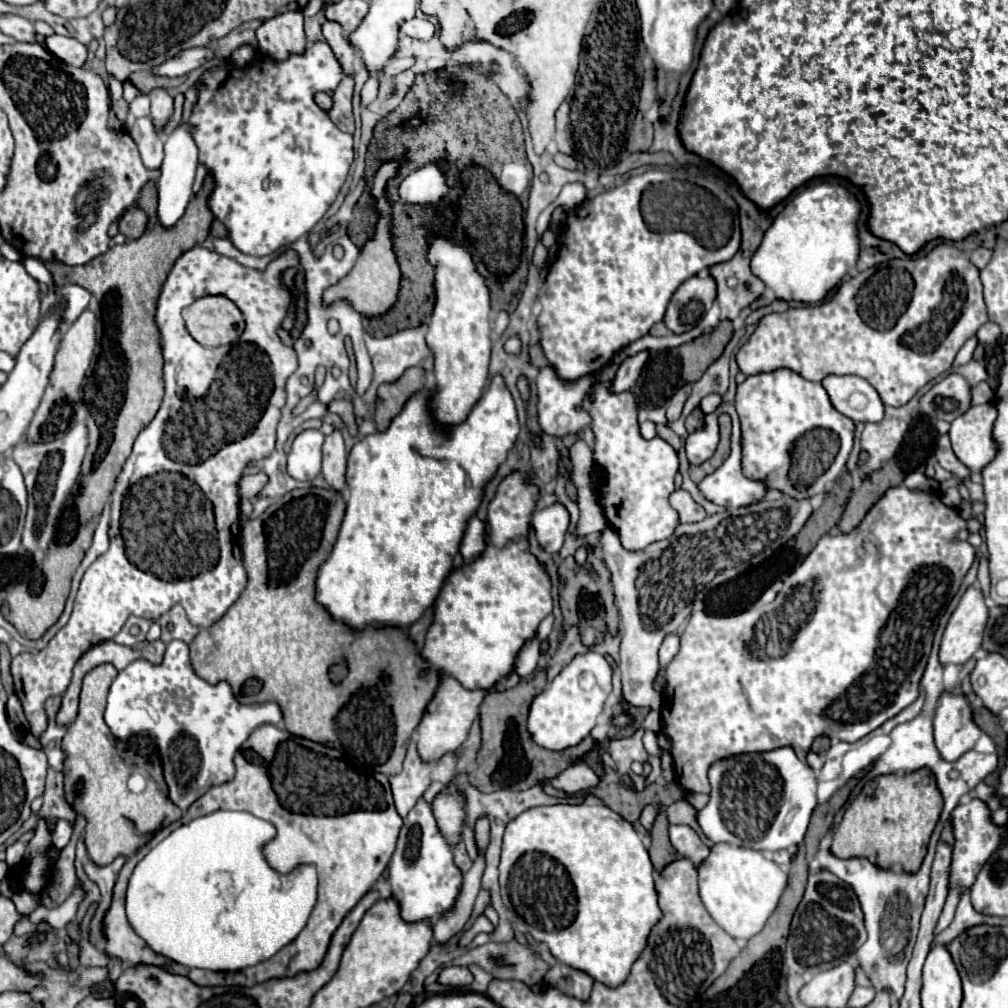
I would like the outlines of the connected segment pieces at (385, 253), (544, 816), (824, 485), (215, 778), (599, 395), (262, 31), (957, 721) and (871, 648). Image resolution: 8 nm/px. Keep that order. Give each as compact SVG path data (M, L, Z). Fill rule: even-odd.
M390 159L390 163L382 163L382 167L378 169L378 173L370 185L370 195L374 197L374 211L378 215L374 235L360 249L360 257L358 257L356 265L352 267L352 271L342 281L338 281L334 287L328 287L324 291L324 295L322 295L324 307L330 307L332 303L346 299L364 317L382 315L382 311L390 311L390 307L394 307L394 299L398 299L398 283L402 281L402 273L398 271L398 259L394 259L394 241L390 235L392 203L386 195L386 185L392 177L398 175L400 167L402 167L402 163L394 163L394 159Z
M558 803L558 805L542 805L542 807L532 807L530 811L524 811L522 815L518 815L516 819L512 819L506 825L506 833L504 833L504 843L502 843L502 859L500 859L500 893L502 893L502 901L506 907L510 907L516 917L518 923L536 939L542 941L550 947L550 953L574 967L580 969L584 973L588 973L592 979L616 987L620 985L628 973L632 963L638 959L638 955L642 953L642 949L646 947L646 939L650 929L654 927L654 923L660 919L662 911L658 907L656 901L656 889L654 889L654 865L650 861L648 849L642 843L642 837L638 835L638 831L632 827L632 823L628 823L622 815L618 815L616 811L612 811L606 805L588 805L588 803L580 803L580 805L568 805L568 803Z
M776 369L770 373L750 375L746 377L744 383L738 385L734 407L740 415L740 425L742 425L742 471L748 479L760 481L768 489L776 489L792 499L814 499L818 495L824 495L828 491L828 485L834 483L838 475L846 469L846 461L854 443L854 423L834 409L834 405L830 403L830 395L820 383L808 381L790 369ZM804 435L806 435L806 457L802 457L802 461L806 461L804 469L810 473L810 477L806 481L800 475L800 479L792 481L790 453L794 449L794 443Z
M172 641L166 647L160 665L140 659L122 669L112 681L104 717L112 733L120 739L128 739L130 735L148 735L156 739L170 799L182 811L212 785L226 783L234 777L234 753L256 727L264 723L278 725L282 721L276 703L240 705L228 683L210 685L200 679L190 665L188 645L182 641Z
M610 383L594 385L594 403L588 403L584 399L584 409L592 415L592 431L596 435L594 445L594 461L602 467L602 485L600 485L600 505L604 509L606 519L610 521L610 527L614 527L620 535L620 541L626 549L638 551L646 545L666 539L672 535L672 531L678 525L678 513L668 505L668 497L674 491L674 475L678 473L678 455L676 451L664 441L664 439L652 439L644 441L638 433L638 419L636 419L636 401L630 391L612 395L608 393Z
M286 11L266 19L256 29L256 39L260 51L274 61L284 61L292 53L302 53L306 49L302 11Z
M944 691L940 701L934 717L934 741L942 759L952 763L974 747L982 731L972 721L972 709L962 695Z
M904 485L890 487L866 513L866 517L850 531L842 533L836 531L834 535L826 533L816 547L810 551L810 555L782 581L782 589L776 595L776 599L766 605L762 613L742 611L736 615L708 615L704 611L692 613L682 637L680 637L680 651L666 667L666 689L664 689L664 707L662 707L662 731L672 743L672 757L674 757L674 775L678 775L678 783L684 791L690 793L710 793L708 791L708 767L724 757L732 757L738 753L752 753L752 751L770 751L778 747L790 745L796 755L804 761L812 741L818 735L826 737L838 737L848 743L856 743L880 725L884 725L888 719L896 717L904 707L908 707L912 701L918 699L918 685L920 677L924 673L930 649L932 649L932 637L938 627L940 615L944 611L944 605L952 601L958 587L962 585L964 575L974 563L976 553L968 553L968 543L956 543L954 537L962 527L970 527L970 533L980 531L980 523L976 519L962 519L960 511L956 507L948 507L944 501L940 501L940 495L936 491L924 491L924 489L908 489Z

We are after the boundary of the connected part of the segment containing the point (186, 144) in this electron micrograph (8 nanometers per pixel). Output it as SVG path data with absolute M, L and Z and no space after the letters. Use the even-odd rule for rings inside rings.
M182 123L164 141L164 163L160 167L160 179L156 181L156 187L158 187L156 215L158 215L158 221L162 227L168 229L168 227L176 225L176 221L184 215L184 211L190 203L190 197L192 197L192 183L194 183L196 167L198 167L198 149L190 135L190 127L186 123Z

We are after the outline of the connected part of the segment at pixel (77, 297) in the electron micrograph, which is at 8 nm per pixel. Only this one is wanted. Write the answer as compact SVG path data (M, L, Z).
M66 285L58 291L58 295L64 297L64 301L66 301L66 309L64 309L64 315L62 315L66 323L72 323L74 319L78 319L78 315L88 307L90 297L92 297L80 285Z

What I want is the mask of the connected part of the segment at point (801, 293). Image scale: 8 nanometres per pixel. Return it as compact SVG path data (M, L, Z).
M816 183L800 191L764 233L762 245L752 255L752 273L758 275L778 299L818 303L840 283L858 259L856 221L858 199L838 183Z

